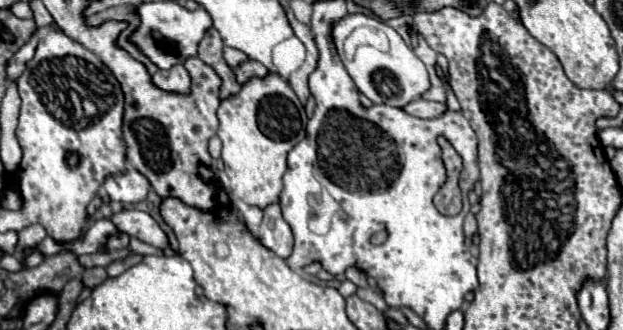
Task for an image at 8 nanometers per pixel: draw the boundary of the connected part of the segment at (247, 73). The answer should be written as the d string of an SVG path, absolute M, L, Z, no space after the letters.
M248 59L248 61L242 63L238 69L234 69L234 75L236 75L236 79L238 79L240 83L246 83L246 81L252 79L252 77L266 77L266 75L268 75L268 69L266 69L262 63Z

